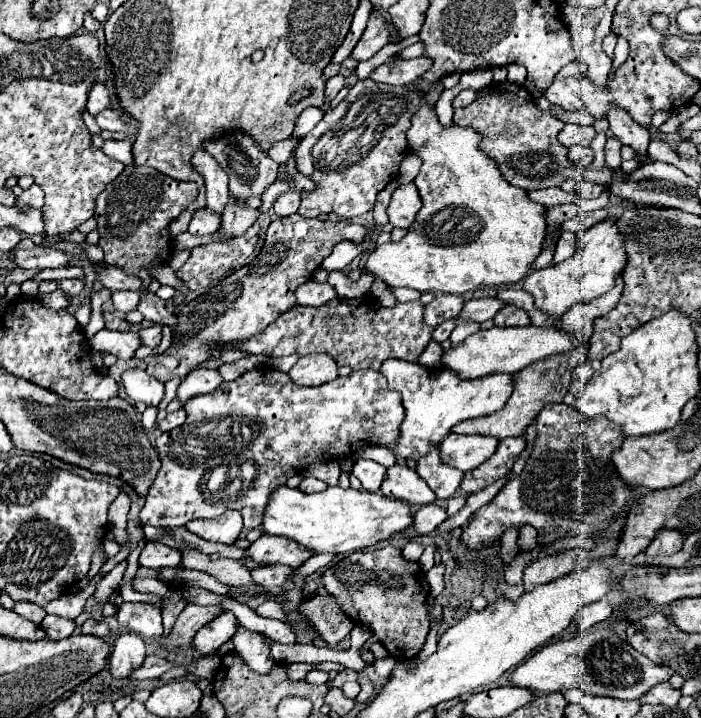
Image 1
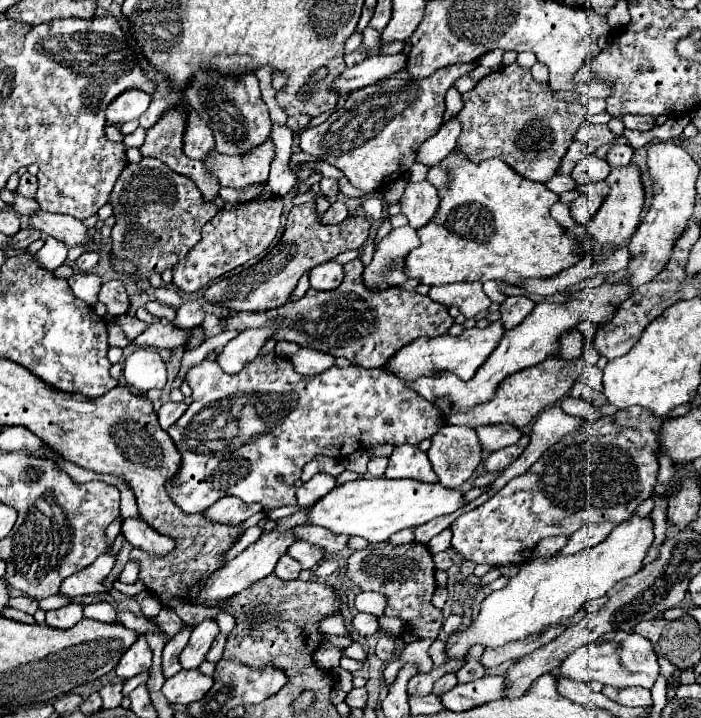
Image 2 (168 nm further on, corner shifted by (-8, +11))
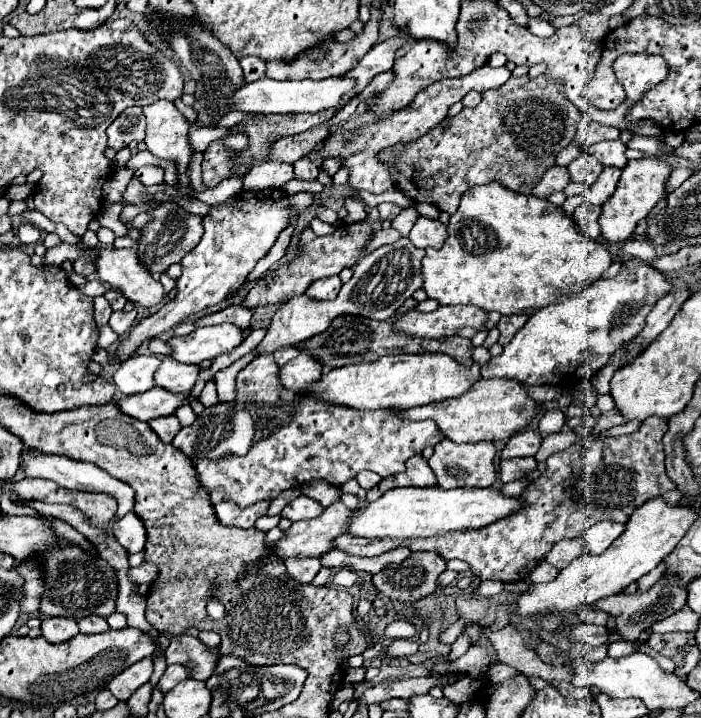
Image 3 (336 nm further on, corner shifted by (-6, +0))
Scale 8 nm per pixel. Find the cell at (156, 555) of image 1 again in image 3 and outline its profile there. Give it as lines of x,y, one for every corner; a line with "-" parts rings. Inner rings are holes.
128,513
122,519
116,519
112,525
112,533
116,541
128,551
128,553
138,553
144,549
146,543
146,529
144,523
138,519
136,513

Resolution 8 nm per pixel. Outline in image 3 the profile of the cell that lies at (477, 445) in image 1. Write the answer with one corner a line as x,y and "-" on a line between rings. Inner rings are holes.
522,431
514,437
510,437
506,441
506,445
502,447
502,459
510,459
510,457
528,457
528,455
536,455
536,451
540,449
540,433
536,431

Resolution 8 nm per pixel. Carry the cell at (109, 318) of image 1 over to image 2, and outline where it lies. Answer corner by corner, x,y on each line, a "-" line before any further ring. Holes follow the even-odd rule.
112,280
112,282
102,284
100,302
104,302
106,304
106,310
110,314
114,314
114,316
124,314
128,310
128,306
130,306
126,288
124,288
124,284
120,280

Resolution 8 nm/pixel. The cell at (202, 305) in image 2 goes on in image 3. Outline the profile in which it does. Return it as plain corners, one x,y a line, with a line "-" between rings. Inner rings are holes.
228,305
226,309
208,313
200,319
194,321
194,327
206,327
206,325
220,325
220,323
232,323
236,327
250,327
250,319
252,319
252,311
240,305

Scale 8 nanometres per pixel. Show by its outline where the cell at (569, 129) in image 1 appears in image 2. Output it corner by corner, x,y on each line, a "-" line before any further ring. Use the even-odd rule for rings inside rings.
584,124
580,126
576,140
588,144
590,148
600,148
602,144
610,144
616,140
616,136
610,132
610,128
606,124

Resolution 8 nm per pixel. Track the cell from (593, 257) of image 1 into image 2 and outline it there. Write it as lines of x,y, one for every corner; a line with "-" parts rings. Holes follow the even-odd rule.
629,164
624,168
612,168
610,176
606,178
606,184
610,186
610,192
604,198
602,206
598,208
596,216
590,220
588,230
590,230
592,238
596,240
596,244
600,244
600,246
616,244
620,248
620,246
626,246
624,242
628,242
632,238
634,230
638,228
638,218
644,208
646,192
644,192
644,186
640,180
640,166

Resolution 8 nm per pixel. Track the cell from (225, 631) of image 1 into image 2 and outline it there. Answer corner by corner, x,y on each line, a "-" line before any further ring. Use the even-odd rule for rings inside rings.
204,620
200,626
196,626
192,630
192,636
186,644
186,648
180,652
178,660
180,660
180,666
184,670
190,670
190,668
198,668
206,658
216,634
220,632
218,624
214,620

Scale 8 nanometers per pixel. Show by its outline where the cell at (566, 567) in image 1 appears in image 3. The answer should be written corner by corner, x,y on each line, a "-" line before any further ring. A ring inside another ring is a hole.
602,521
602,523
592,525
586,531
586,547
588,547
588,553
598,555
598,553
606,551
622,531
624,531
624,525
614,523
614,521

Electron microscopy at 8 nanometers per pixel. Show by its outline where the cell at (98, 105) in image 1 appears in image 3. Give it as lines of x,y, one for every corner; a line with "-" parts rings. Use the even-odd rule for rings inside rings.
130,107
118,115
118,119
108,127
108,147
122,149
130,143
140,143
144,139
144,113
142,107

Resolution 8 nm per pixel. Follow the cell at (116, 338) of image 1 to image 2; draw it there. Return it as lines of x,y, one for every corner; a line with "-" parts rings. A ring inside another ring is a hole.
152,324
142,336
138,336
134,340
136,346
140,348
166,348
170,352
176,352
178,348
186,348
188,340
190,340
192,330
180,330
174,324

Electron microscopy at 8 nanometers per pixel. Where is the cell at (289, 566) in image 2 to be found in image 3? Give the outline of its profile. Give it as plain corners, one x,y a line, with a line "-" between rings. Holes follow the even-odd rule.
310,557
310,559
288,559
286,565
286,571
288,575
298,581
298,583
310,583
314,579
314,575
318,573
318,569
322,567
318,559

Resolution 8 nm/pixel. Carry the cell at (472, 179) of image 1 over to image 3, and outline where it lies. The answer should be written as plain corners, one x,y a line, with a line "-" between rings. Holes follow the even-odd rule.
498,181
468,189
460,197
458,211
450,215
446,229
448,237
444,245
440,249
428,247
422,259
422,287
430,299
442,305
476,305
486,311
500,311
502,315
514,315
522,309
542,309
566,295
582,293
590,279
600,279
612,261
606,245
582,235
562,207
556,207
548,199
514,193

